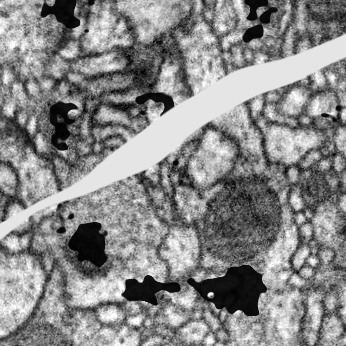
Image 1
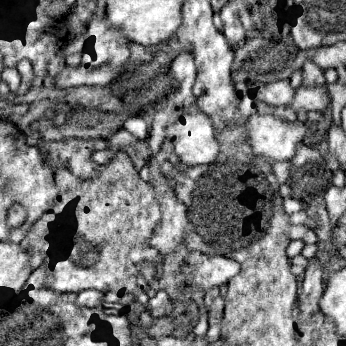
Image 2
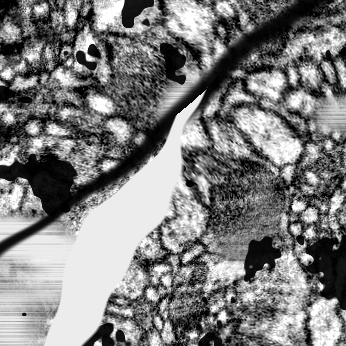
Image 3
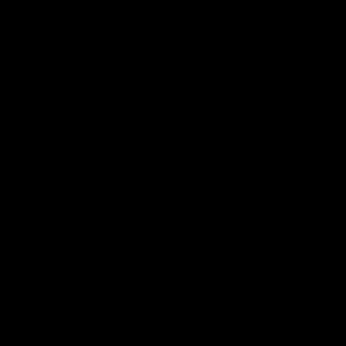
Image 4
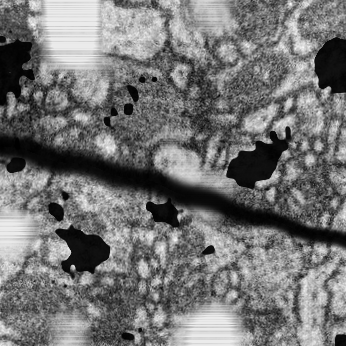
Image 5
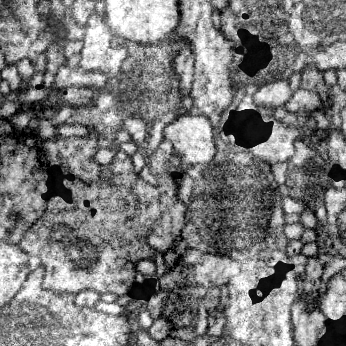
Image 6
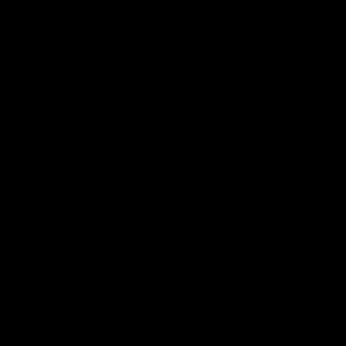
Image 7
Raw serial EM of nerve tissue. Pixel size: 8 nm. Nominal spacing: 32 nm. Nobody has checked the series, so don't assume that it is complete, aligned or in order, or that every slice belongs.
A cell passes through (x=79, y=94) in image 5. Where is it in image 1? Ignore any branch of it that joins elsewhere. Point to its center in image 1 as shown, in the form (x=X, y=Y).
(x=108, y=30)

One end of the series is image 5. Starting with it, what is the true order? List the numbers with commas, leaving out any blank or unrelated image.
5, 3, 6, 2, 1

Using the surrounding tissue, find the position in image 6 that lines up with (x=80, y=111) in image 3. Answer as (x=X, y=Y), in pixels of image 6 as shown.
(x=81, y=107)

